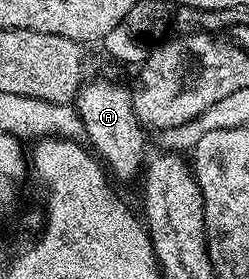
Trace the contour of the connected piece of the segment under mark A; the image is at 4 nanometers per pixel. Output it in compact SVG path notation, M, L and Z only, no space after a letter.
M95 82L89 86L82 91L81 101L77 106L84 124L86 139L91 140L90 145L116 179L131 178L135 173L138 175L145 166L145 157L143 158L145 130L134 114L132 91L128 87L126 90L119 82Z

